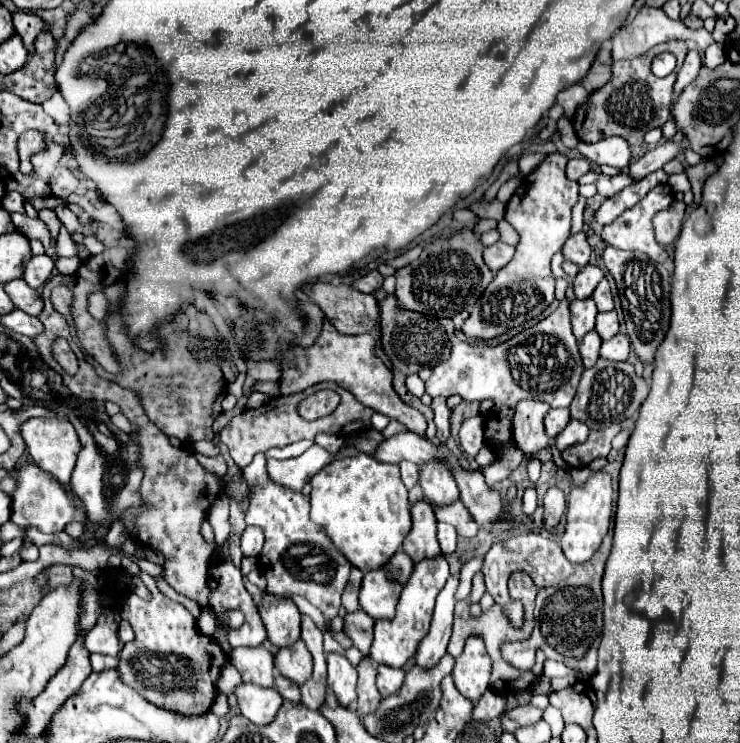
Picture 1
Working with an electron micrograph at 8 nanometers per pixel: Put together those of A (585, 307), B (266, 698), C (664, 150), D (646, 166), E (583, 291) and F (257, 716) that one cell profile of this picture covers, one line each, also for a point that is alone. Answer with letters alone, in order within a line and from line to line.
A
B F
C D
E

